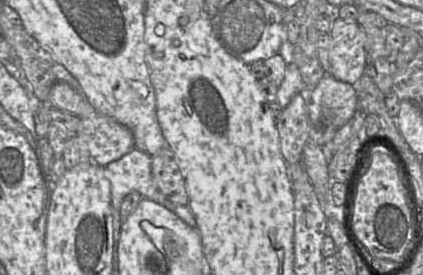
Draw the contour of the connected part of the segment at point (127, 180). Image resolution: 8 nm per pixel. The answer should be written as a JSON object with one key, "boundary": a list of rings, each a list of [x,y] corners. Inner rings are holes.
{"boundary":[[[133,149],[120,159],[113,161],[103,167],[104,175],[110,182],[110,193],[111,193],[111,207],[112,207],[112,224],[113,224],[113,255],[115,255],[115,248],[118,248],[118,243],[121,236],[122,220],[120,217],[121,204],[129,193],[138,192],[143,198],[152,200],[158,204],[161,204],[168,210],[176,214],[180,219],[182,219],[187,225],[196,229],[196,221],[189,210],[188,206],[180,206],[168,201],[157,189],[151,172],[151,155],[140,151],[138,149]]]}

